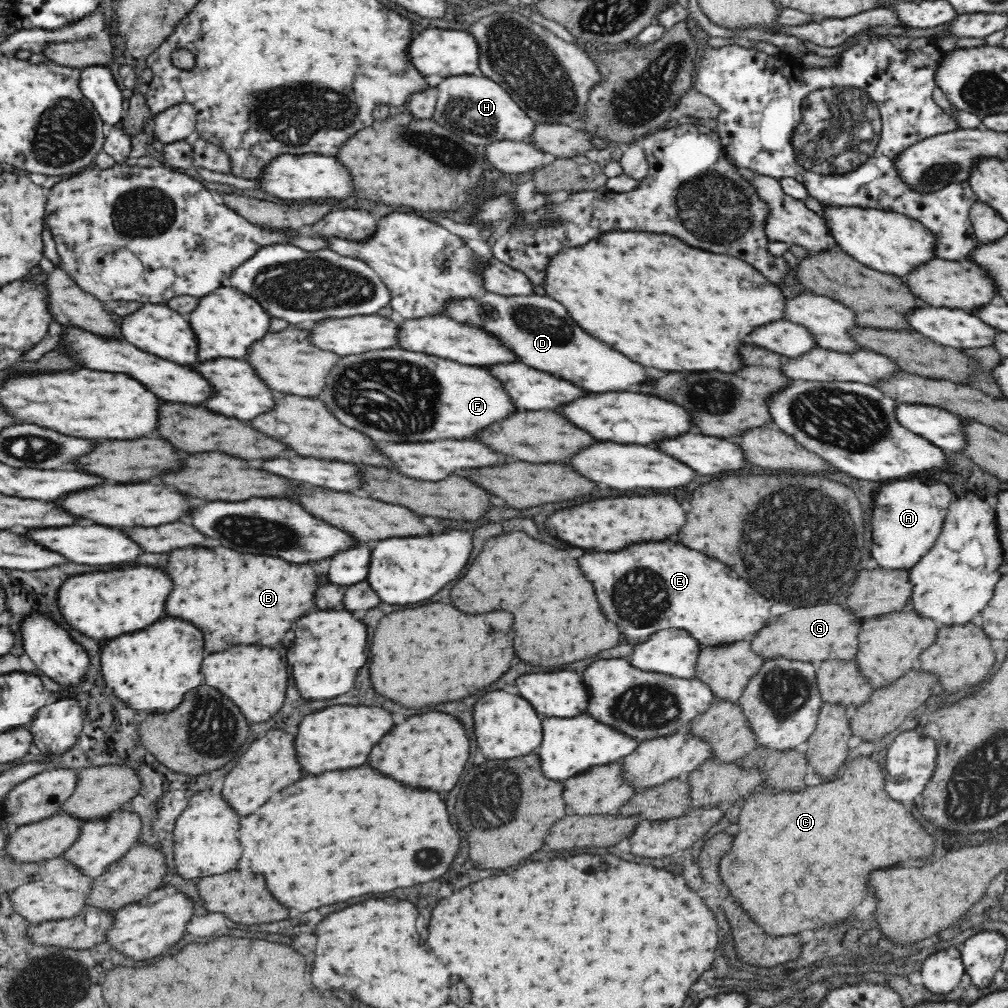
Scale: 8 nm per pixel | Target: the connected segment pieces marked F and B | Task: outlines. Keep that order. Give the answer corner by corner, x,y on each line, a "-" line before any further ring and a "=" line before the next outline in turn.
376,350
360,356
346,356
334,374
328,375
328,388
320,396
330,410
346,424
376,440
386,442
426,442
440,438
470,438
478,436
494,424
518,412
512,396
488,368
464,366
432,354
411,350
=
224,546
218,550
174,550
164,572
172,580
164,614
194,624
204,636
206,652
222,652
234,644
256,644
258,638
266,646
274,646
290,622
310,606
316,590
312,570
306,566
292,566
272,556
238,554

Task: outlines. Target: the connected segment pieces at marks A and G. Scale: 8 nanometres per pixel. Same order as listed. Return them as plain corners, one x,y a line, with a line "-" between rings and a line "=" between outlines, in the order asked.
902,480
882,486
874,502
872,516
872,556
878,566
888,570
906,570
934,546
940,536
950,506
950,490
944,484
924,484
920,480
=
812,606
796,608
784,616
778,616
768,626
764,626
756,638
752,638
750,648
756,656
764,660
786,658
800,662
822,662
822,660
850,660
856,654
856,634
858,620
848,614
842,606

